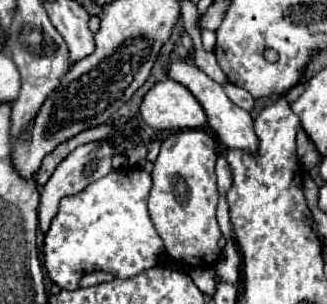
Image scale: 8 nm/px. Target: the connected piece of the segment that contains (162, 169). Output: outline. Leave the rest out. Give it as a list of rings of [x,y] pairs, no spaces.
[[[185,129],[169,135],[159,151],[153,169],[153,187],[149,195],[149,215],[161,235],[167,253],[191,267],[211,267],[219,259],[221,231],[215,219],[217,145],[203,129]]]

